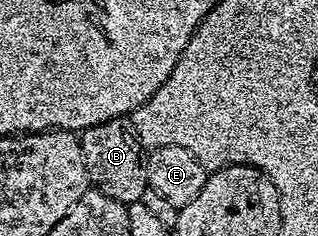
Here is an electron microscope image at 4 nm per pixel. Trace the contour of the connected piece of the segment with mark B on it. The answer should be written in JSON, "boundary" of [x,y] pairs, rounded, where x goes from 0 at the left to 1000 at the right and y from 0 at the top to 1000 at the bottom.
{"boundary":[[[371,492],[261,547],[248,576],[248,614],[267,653],[274,758],[292,784],[296,809],[396,869],[447,852],[456,805],[469,792],[456,631],[403,496]]]}

